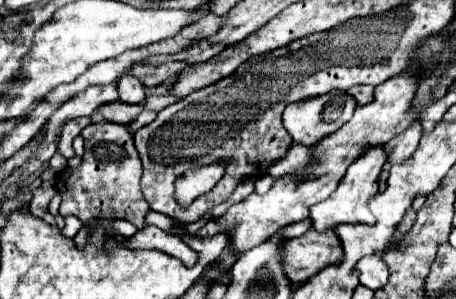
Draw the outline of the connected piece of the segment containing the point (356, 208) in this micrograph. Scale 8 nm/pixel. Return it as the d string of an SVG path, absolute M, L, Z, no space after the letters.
M372 147L368 149L360 159L356 159L346 175L342 177L342 181L338 183L336 191L326 199L326 201L320 201L316 205L310 207L310 219L312 219L312 229L316 231L328 231L328 229L334 229L338 227L340 223L372 223L374 221L374 215L370 213L368 209L368 201L378 195L378 177L380 177L380 171L382 171L382 165L386 163L386 155L382 151L382 147Z

